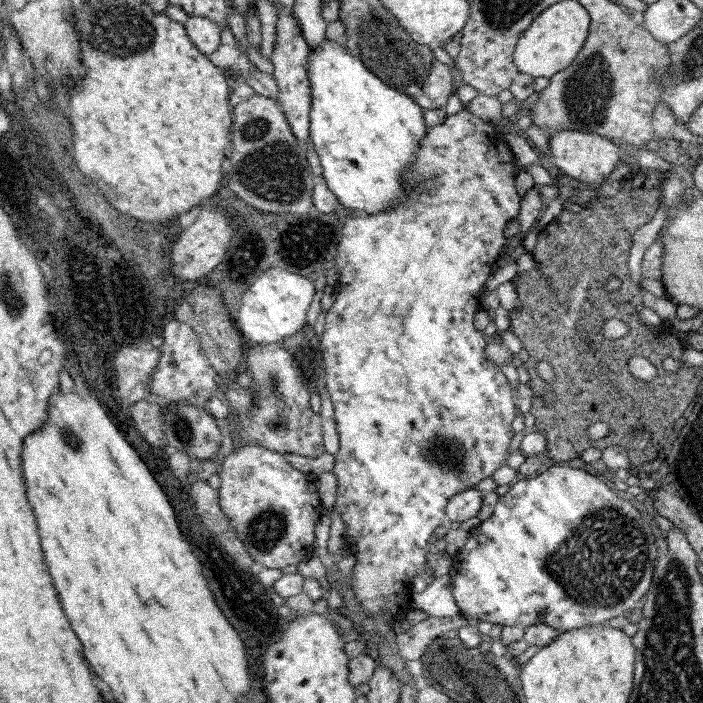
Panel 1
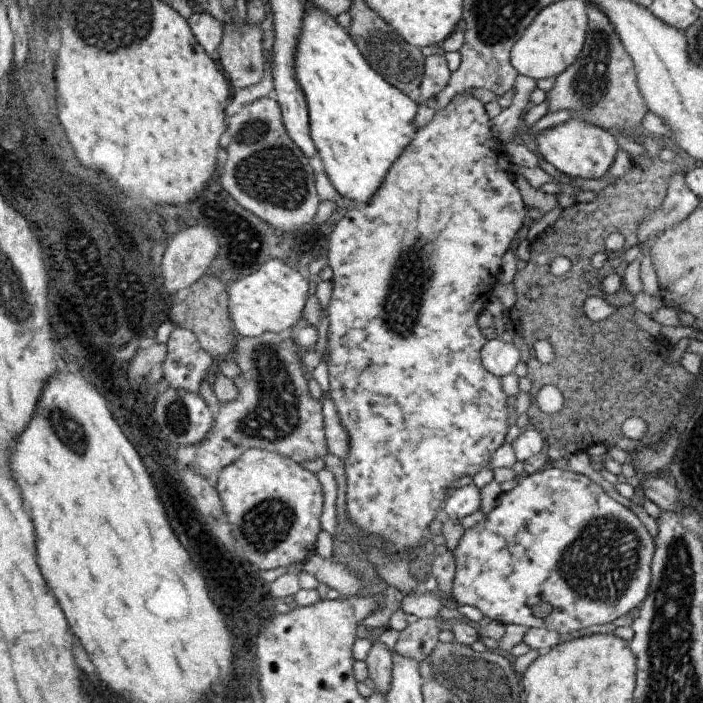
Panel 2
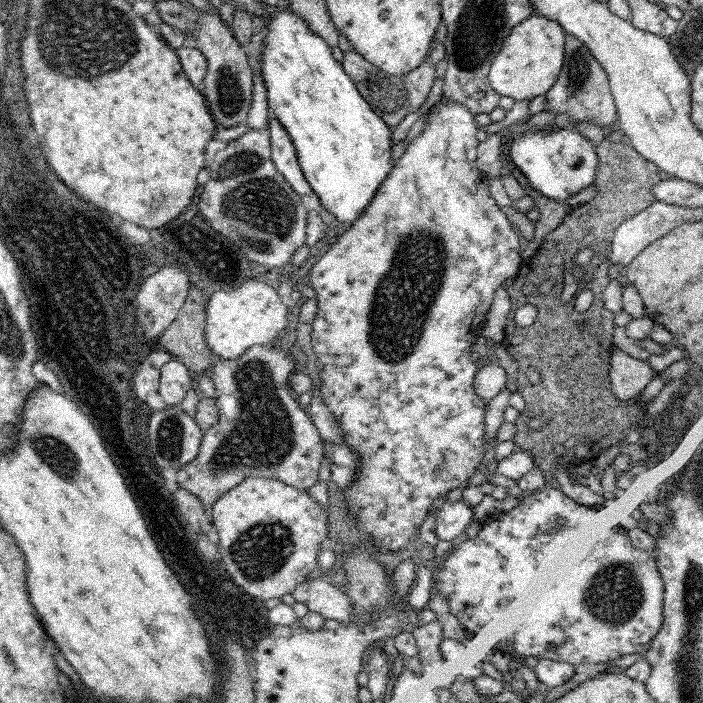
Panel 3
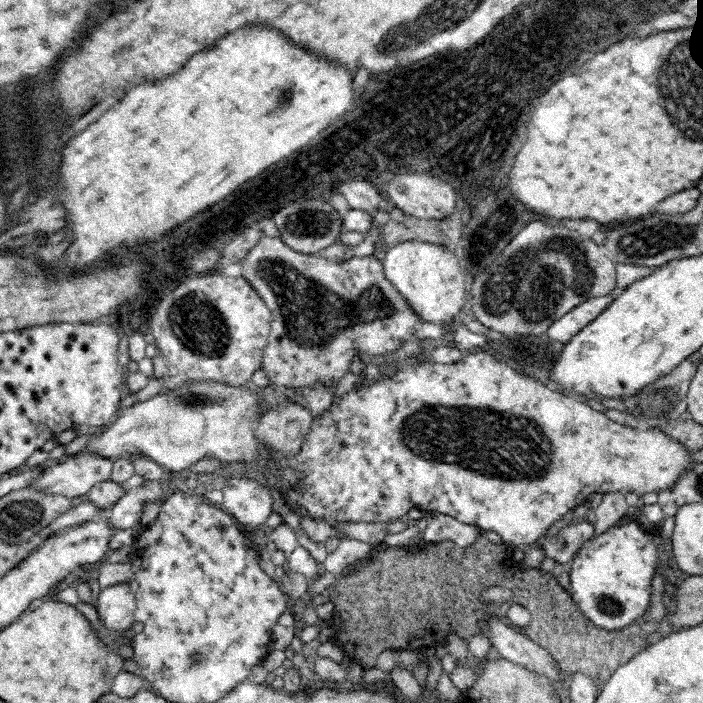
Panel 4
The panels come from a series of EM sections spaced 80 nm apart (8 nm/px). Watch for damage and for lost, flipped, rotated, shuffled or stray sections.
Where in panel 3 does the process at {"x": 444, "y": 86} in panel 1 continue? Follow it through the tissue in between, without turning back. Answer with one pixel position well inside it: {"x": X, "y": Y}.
{"x": 419, "y": 82}

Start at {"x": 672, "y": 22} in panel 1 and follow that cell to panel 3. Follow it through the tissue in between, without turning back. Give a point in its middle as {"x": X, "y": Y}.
{"x": 646, "y": 15}

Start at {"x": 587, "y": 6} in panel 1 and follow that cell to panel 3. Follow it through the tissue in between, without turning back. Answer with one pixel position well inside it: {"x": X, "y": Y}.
{"x": 582, "y": 91}

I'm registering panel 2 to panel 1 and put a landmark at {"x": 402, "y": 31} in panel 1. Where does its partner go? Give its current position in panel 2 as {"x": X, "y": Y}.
{"x": 402, "y": 31}

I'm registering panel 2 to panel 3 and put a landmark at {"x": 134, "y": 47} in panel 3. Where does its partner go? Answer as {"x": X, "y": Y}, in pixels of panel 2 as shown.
{"x": 151, "y": 12}

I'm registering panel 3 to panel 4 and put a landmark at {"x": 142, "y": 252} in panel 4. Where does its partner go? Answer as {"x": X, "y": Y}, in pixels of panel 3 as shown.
{"x": 185, "y": 598}

